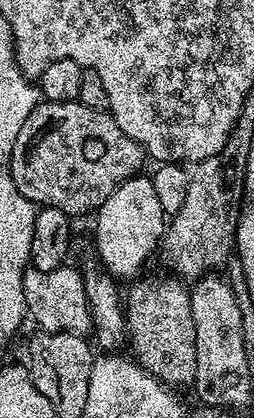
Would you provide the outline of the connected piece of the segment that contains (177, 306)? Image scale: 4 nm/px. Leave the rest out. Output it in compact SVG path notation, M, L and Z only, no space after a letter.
M161 273L162 275L150 275L145 277L138 277L129 284L130 292L125 292L124 295L124 314L126 316L126 333L128 336L128 347L132 352L133 358L136 360L138 366L143 367L146 372L152 377L156 377L160 382L165 383L171 389L179 389L178 387L189 388L193 384L196 377L196 325L192 325L192 305L190 304L190 293L187 284L183 280L175 277L170 273Z

